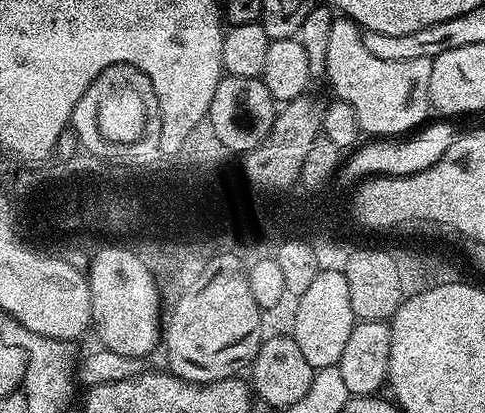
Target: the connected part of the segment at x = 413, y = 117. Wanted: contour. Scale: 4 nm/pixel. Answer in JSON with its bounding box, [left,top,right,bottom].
[323,16,433,139]

